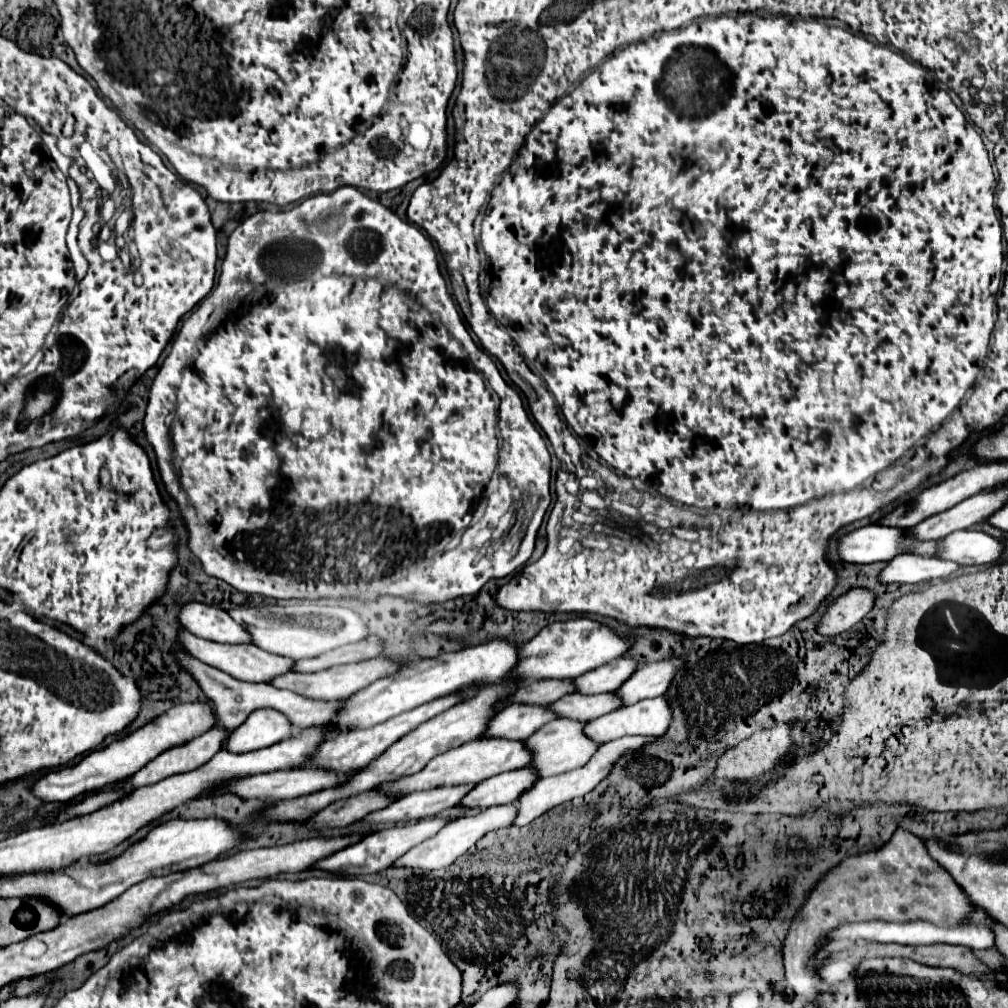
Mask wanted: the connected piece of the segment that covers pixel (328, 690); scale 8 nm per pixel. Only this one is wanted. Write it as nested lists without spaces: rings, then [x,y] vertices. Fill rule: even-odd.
[[[368,659],[368,661],[360,661],[360,663],[346,663],[346,665],[334,665],[330,669],[322,669],[322,671],[314,671],[314,673],[286,673],[286,675],[276,675],[270,683],[278,689],[288,689],[294,691],[296,695],[308,697],[308,699],[322,699],[322,701],[338,701],[338,699],[346,699],[348,695],[368,687],[374,679],[380,679],[384,675],[392,675],[400,669],[402,663],[408,661],[400,661],[394,663],[390,659]]]

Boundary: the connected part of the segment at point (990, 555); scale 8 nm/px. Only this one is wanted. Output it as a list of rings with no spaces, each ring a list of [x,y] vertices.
[[[954,531],[942,537],[942,555],[938,559],[952,559],[962,565],[988,565],[996,563],[1002,551],[1002,543],[982,531]]]

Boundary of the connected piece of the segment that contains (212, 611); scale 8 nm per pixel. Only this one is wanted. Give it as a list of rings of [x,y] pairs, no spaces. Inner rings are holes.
[[[186,603],[182,607],[182,625],[204,639],[218,643],[250,643],[250,635],[242,625],[234,623],[226,611],[218,611],[218,607],[206,607],[204,603]]]

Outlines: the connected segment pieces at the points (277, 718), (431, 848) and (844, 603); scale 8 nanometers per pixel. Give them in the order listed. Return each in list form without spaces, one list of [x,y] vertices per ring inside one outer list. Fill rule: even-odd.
[[[264,707],[248,715],[248,719],[230,735],[226,749],[230,753],[246,753],[270,747],[292,735],[292,725],[286,715]]]
[[[514,803],[494,805],[494,807],[488,807],[488,809],[482,809],[478,815],[464,815],[464,817],[452,821],[452,823],[446,823],[446,827],[442,827],[442,831],[438,831],[438,835],[418,843],[418,847],[412,847],[406,855],[402,855],[402,859],[396,859],[392,863],[392,867],[410,867],[410,869],[424,869],[424,871],[448,867],[460,855],[464,855],[488,831],[500,829],[500,827],[510,827],[512,821],[514,821],[514,815],[516,815]]]
[[[864,587],[850,589],[838,599],[826,603],[820,621],[816,623],[816,633],[824,637],[836,637],[848,631],[858,621],[862,621],[872,607],[874,607],[874,595],[868,589]]]

